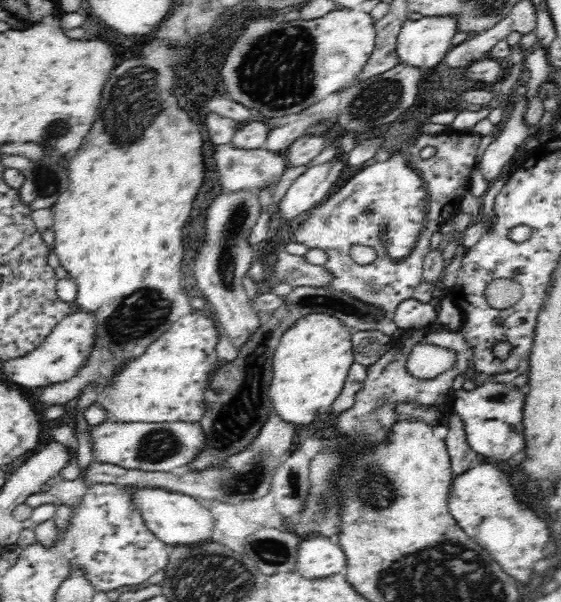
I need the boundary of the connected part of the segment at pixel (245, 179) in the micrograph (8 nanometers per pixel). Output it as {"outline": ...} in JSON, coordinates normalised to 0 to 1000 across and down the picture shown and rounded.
{"outline":[[[412,239],[392,241],[385,246],[385,282],[392,287],[392,304],[399,319],[424,319],[428,316],[462,317],[471,312],[488,312],[492,302],[510,289],[515,277],[508,252],[488,252],[478,246],[444,251],[415,244]]]}

